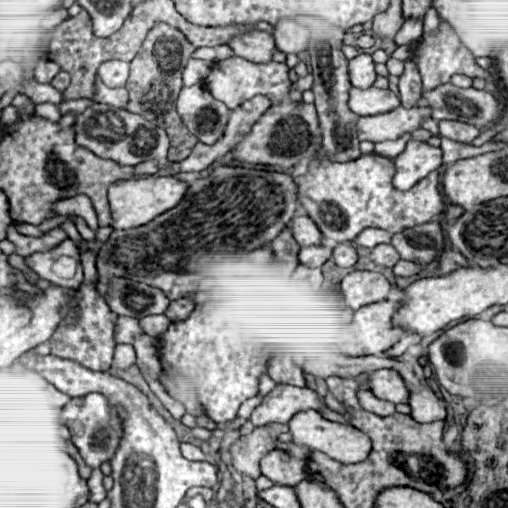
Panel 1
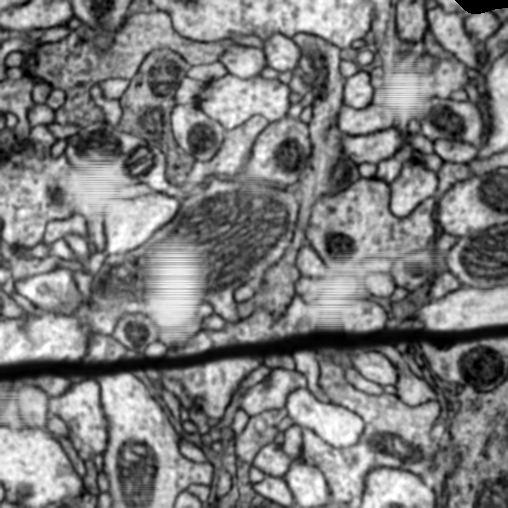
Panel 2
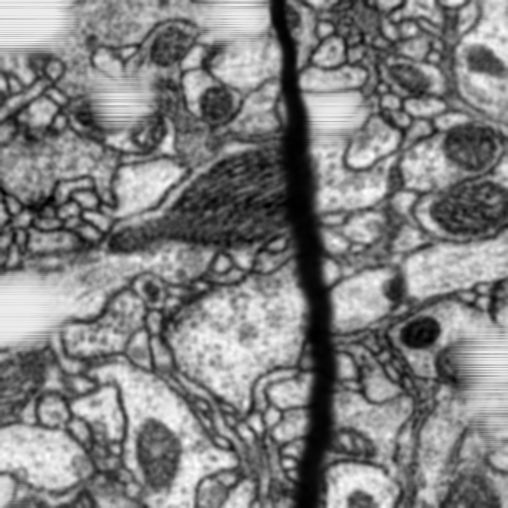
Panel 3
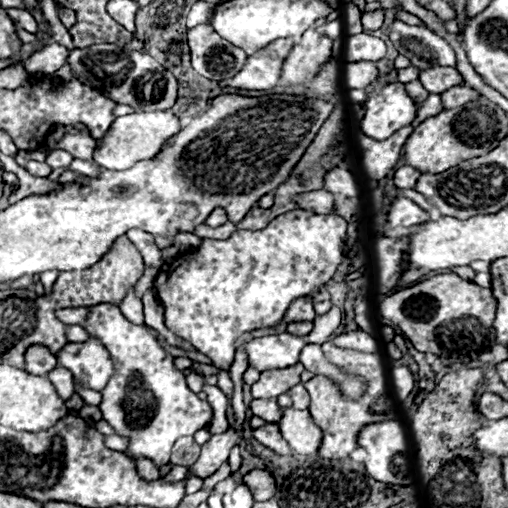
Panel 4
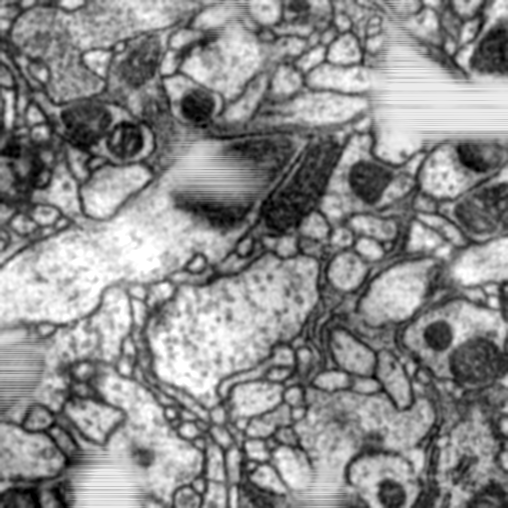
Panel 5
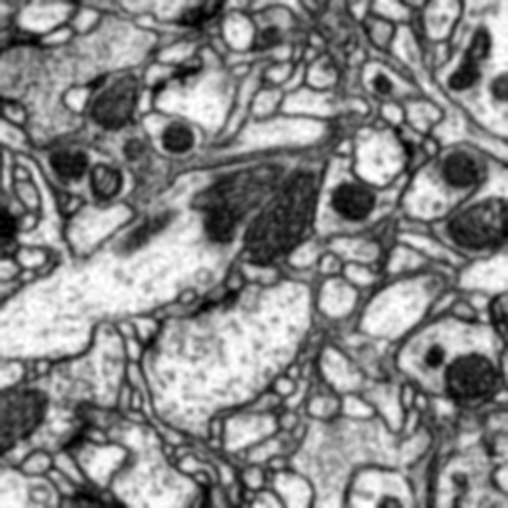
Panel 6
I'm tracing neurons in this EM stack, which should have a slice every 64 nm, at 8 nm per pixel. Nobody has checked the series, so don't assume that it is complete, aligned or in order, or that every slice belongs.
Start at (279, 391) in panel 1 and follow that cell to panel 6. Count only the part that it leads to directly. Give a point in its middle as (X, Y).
(238, 432)

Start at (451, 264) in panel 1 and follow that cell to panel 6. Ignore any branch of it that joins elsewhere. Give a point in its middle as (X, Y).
(401, 259)

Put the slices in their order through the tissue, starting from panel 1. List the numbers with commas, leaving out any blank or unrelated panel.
1, 2, 3, 4, 5, 6

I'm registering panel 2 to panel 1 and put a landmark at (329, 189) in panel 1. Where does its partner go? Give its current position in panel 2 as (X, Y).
(328, 214)

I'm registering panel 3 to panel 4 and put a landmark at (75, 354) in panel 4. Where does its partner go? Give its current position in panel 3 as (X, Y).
(90, 407)

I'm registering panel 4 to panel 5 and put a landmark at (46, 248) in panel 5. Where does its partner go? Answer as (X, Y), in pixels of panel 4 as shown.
(57, 193)

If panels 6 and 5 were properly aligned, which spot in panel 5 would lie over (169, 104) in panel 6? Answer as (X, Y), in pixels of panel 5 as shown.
(189, 70)

